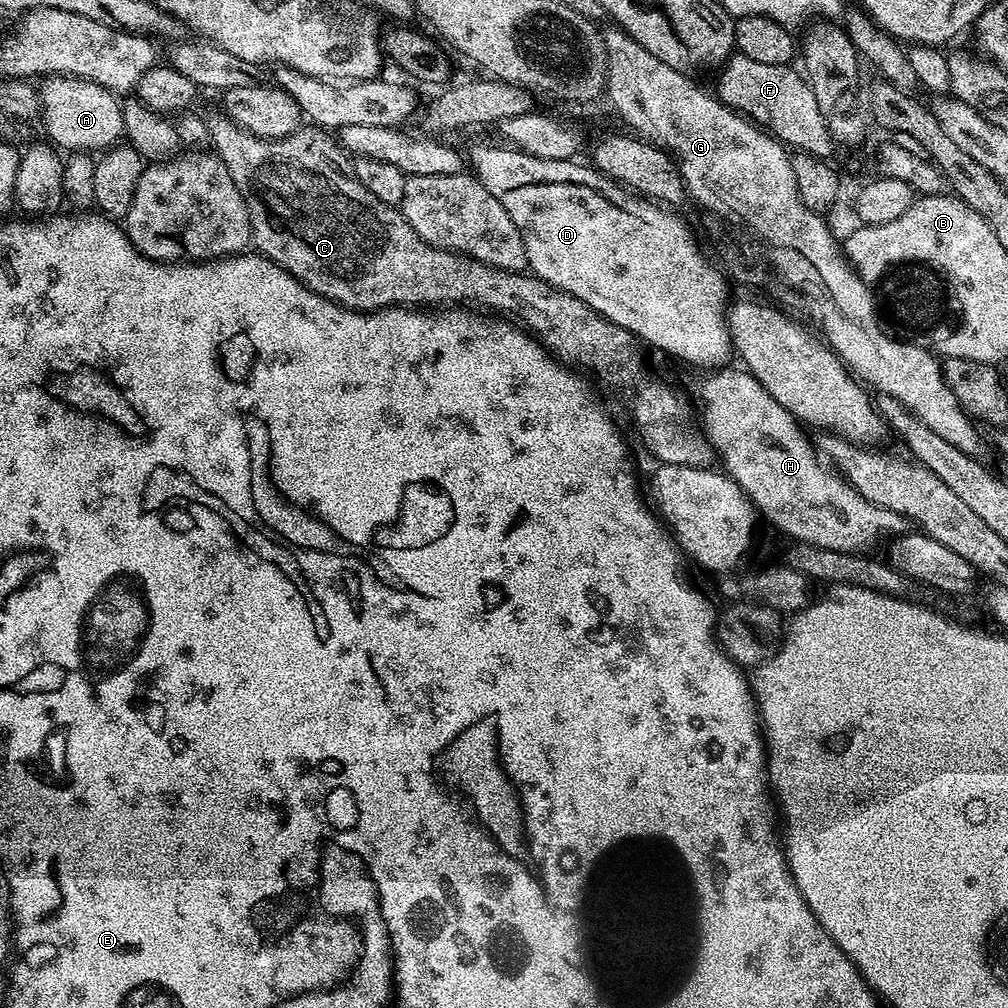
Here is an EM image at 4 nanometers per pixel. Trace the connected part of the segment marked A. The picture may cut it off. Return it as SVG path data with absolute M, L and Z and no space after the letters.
M56 74L45 80L48 81L38 88L40 115L48 131L47 139L57 149L96 154L113 147L119 141L116 139L124 136L121 101L107 88L77 76Z

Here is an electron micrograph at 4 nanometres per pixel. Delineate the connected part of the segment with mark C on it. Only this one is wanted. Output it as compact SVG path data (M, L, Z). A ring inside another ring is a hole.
M222 112L206 114L204 119L210 133L211 147L230 170L230 178L234 178L234 186L238 186L248 207L255 251L285 268L312 292L357 312L378 312L393 306L448 304L444 306L475 306L492 314L515 318L520 327L537 337L561 364L583 370L593 377L596 375L600 379L601 389L604 387L618 392L632 411L632 420L636 423L641 442L648 447L650 455L657 456L660 464L713 467L712 443L705 438L703 431L698 430L697 425L696 428L692 425L692 408L687 398L664 380L648 380L648 372L644 369L645 349L641 340L630 334L630 330L599 316L593 308L586 306L586 302L574 298L569 292L552 288L534 275L503 272L461 252L448 252L445 248L430 246L417 234L414 226L406 222L399 207L378 202L378 198L374 198L374 194L358 182L355 171L344 165L345 157L339 143L333 137L331 140L328 137L331 135L319 127L301 126L280 140L268 140L252 135Z

